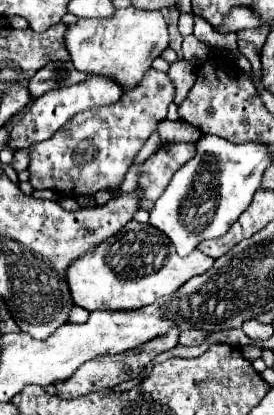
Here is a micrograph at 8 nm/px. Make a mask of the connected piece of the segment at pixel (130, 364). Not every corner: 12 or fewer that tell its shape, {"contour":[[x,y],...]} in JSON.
{"contour":[[178,329],[118,355],[90,359],[64,383],[76,399],[134,379],[158,353],[178,345]]}

